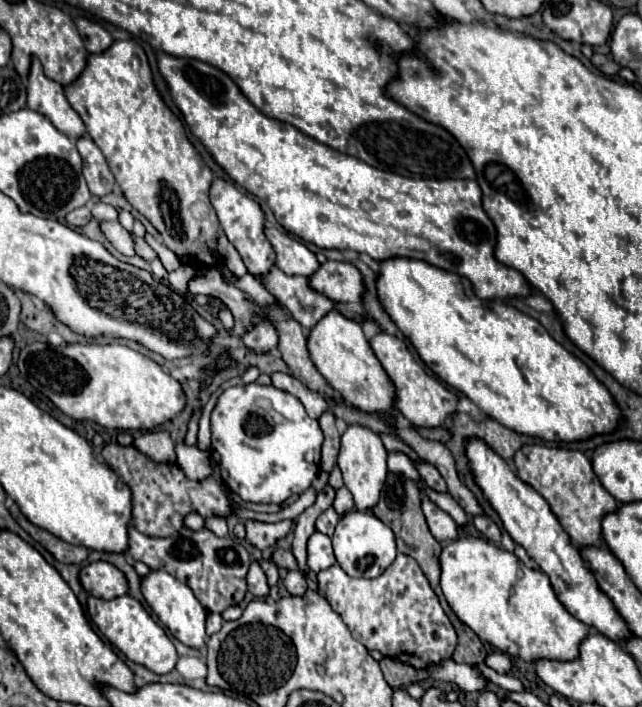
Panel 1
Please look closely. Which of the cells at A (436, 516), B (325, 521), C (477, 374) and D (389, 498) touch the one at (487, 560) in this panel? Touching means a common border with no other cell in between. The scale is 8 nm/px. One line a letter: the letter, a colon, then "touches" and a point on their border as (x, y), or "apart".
A: touches (451, 541)
B: apart
C: apart
D: touches (439, 562)

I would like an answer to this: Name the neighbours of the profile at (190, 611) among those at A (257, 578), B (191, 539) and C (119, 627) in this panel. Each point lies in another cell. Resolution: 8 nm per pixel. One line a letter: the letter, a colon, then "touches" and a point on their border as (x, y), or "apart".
A: apart
B: touches (185, 584)
C: touches (148, 609)

